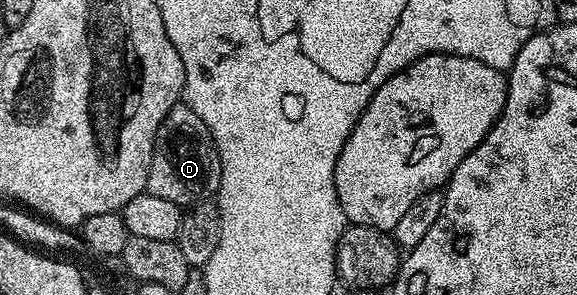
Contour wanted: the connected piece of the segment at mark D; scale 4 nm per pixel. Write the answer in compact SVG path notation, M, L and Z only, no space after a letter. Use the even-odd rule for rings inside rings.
M179 104L164 116L154 141L154 155L148 172L145 193L172 200L172 204L189 208L195 202L213 199L220 188L222 161L218 146L208 132L204 120L192 112L192 108Z

